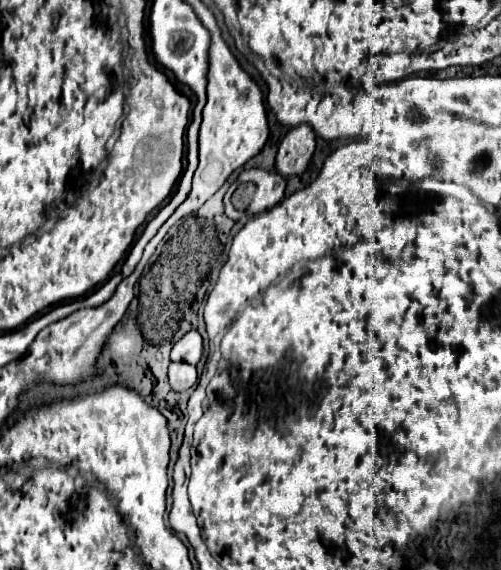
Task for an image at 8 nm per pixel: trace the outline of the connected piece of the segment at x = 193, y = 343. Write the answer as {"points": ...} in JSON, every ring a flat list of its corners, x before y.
{"points":[[197,330,187,332,179,342,175,342,171,350,171,360,173,362,187,362,187,364,197,364,201,360,203,352,203,340]]}

